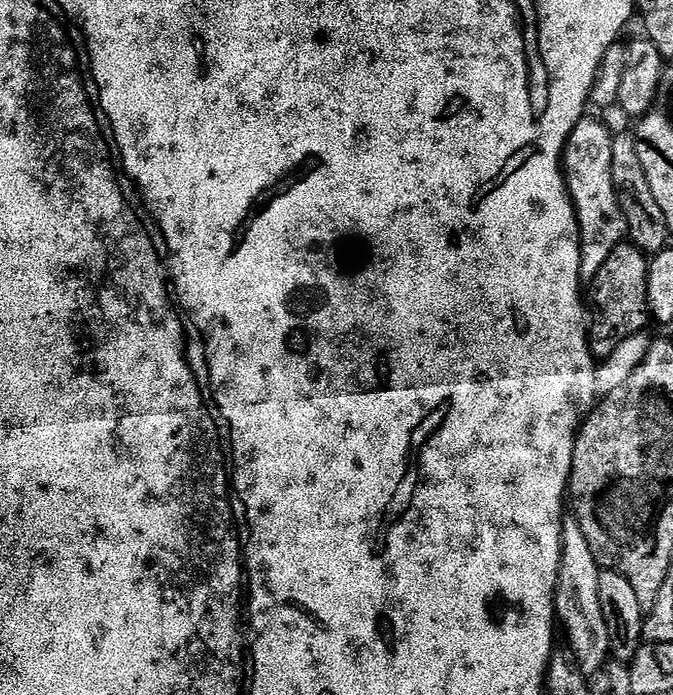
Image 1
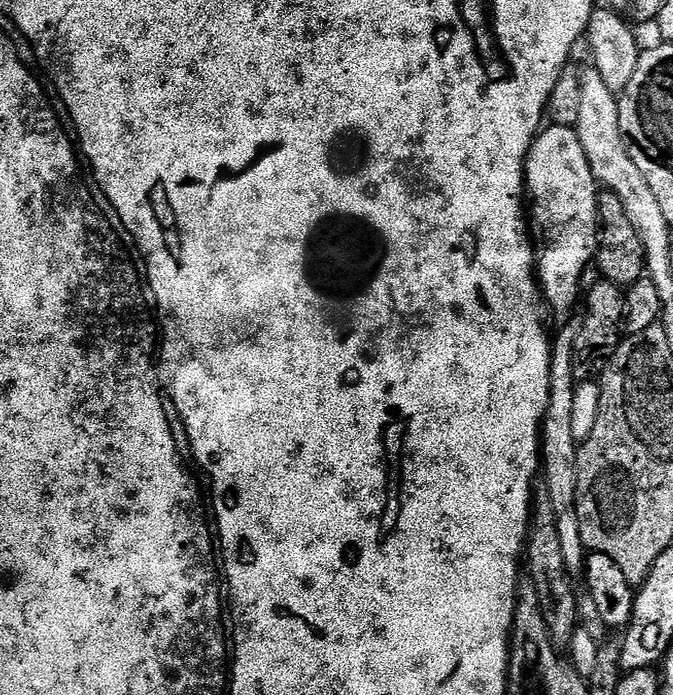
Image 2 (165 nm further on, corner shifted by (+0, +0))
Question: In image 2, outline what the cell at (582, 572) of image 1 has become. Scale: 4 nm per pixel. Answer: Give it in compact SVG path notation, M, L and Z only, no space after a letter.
M570 335L555 337L552 345L550 366L550 402L540 426L540 454L542 478L546 480L546 491L554 502L554 514L558 517L558 535L562 541L562 555L566 558L566 570L573 574L583 573L586 549L582 542L582 530L578 530L578 442L573 433L573 403L578 381L574 376L576 342Z

